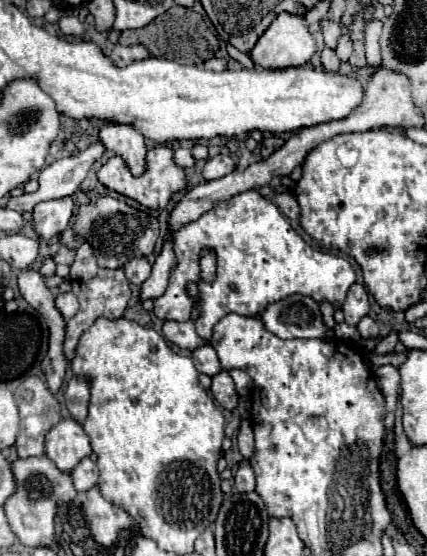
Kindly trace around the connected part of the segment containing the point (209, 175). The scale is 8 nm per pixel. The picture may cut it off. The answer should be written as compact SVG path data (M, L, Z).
M218 154L218 156L206 160L204 170L202 170L202 176L206 180L218 180L218 178L230 174L234 168L236 166L234 166L234 160L230 158L230 154Z

